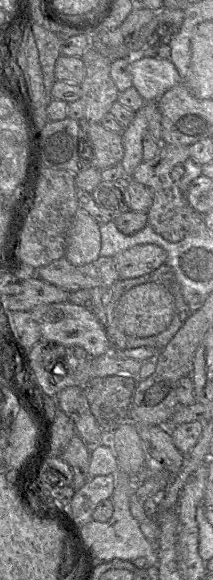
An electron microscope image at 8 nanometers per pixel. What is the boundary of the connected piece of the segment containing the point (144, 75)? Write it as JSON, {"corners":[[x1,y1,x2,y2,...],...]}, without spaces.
{"corners":[[134,56,130,61,132,86,145,101,157,101,167,90,182,82,169,58]]}

